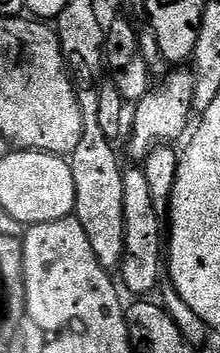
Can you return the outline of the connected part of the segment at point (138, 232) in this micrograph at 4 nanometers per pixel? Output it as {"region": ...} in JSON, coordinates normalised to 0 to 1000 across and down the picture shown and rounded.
{"region":[[[605,467],[605,476],[573,482],[564,487],[564,496],[555,501],[559,513],[559,637],[568,640],[568,722],[555,728],[555,739],[541,754],[541,776],[550,773],[550,790],[545,799],[559,805],[568,799],[568,813],[577,822],[591,824],[595,833],[605,833],[605,841],[659,841],[673,836],[659,836],[673,830],[673,824],[695,824],[709,819],[718,822],[723,805],[714,807],[714,799],[727,796],[727,790],[741,790],[741,620],[727,606],[714,603],[700,572],[686,569],[686,544],[682,544],[682,527],[668,524],[668,501],[655,496],[645,476],[623,467]]]}

